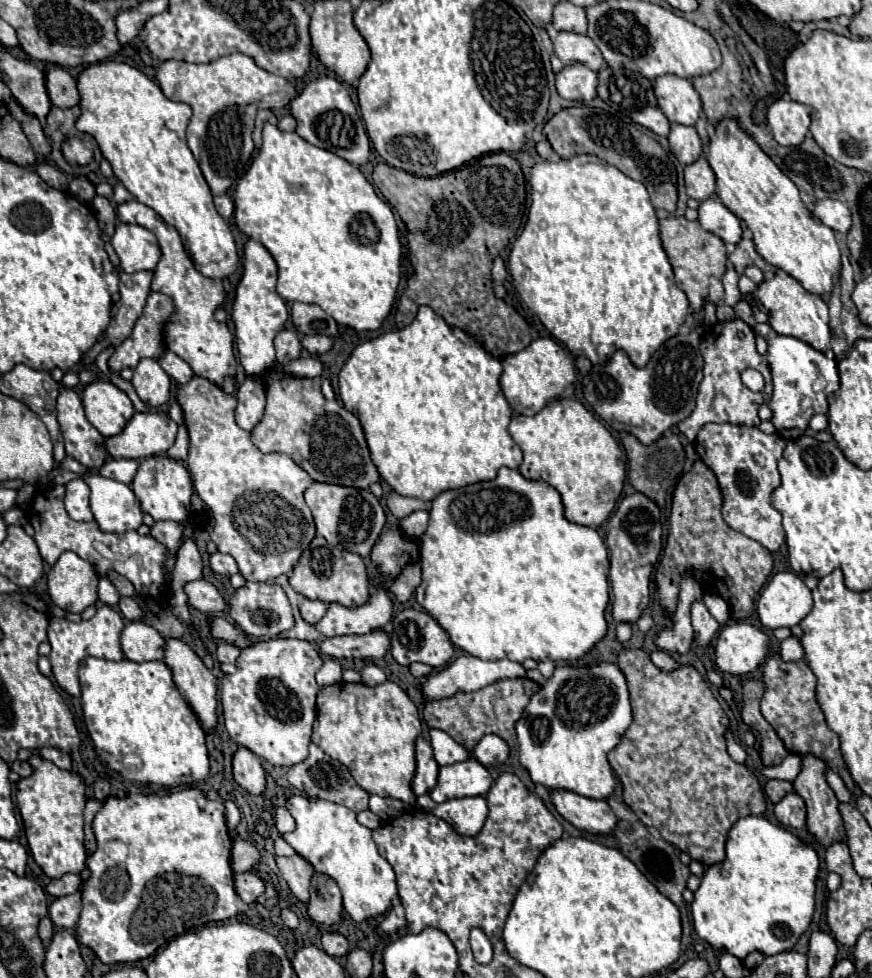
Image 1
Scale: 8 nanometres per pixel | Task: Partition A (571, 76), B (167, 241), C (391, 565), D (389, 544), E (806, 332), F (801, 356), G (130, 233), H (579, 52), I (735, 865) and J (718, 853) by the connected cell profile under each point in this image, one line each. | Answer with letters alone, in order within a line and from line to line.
A
B
C D
E
F
G
H
I
J

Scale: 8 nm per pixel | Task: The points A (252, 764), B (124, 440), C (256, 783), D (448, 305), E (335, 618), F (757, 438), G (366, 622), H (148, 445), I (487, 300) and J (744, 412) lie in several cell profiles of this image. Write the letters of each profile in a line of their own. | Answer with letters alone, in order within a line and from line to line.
A C
B H
D I
E G
F
J

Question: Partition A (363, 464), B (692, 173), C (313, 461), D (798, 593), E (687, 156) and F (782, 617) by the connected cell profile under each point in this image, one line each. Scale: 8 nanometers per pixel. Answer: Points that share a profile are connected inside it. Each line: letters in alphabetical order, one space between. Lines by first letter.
A C
B
D F
E

